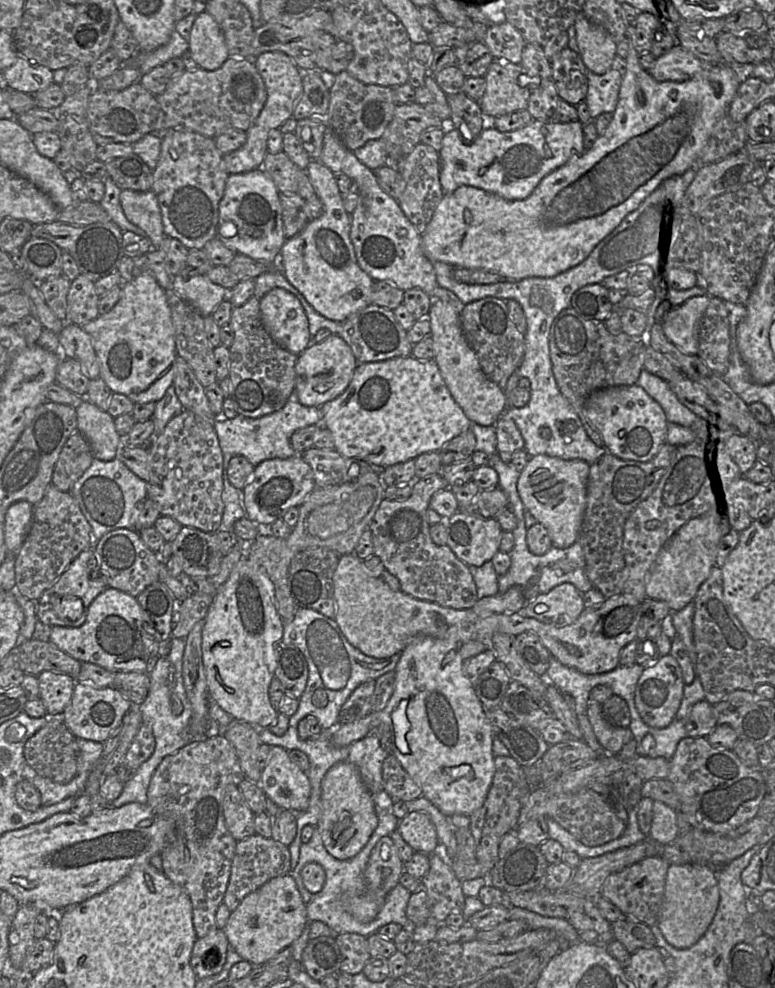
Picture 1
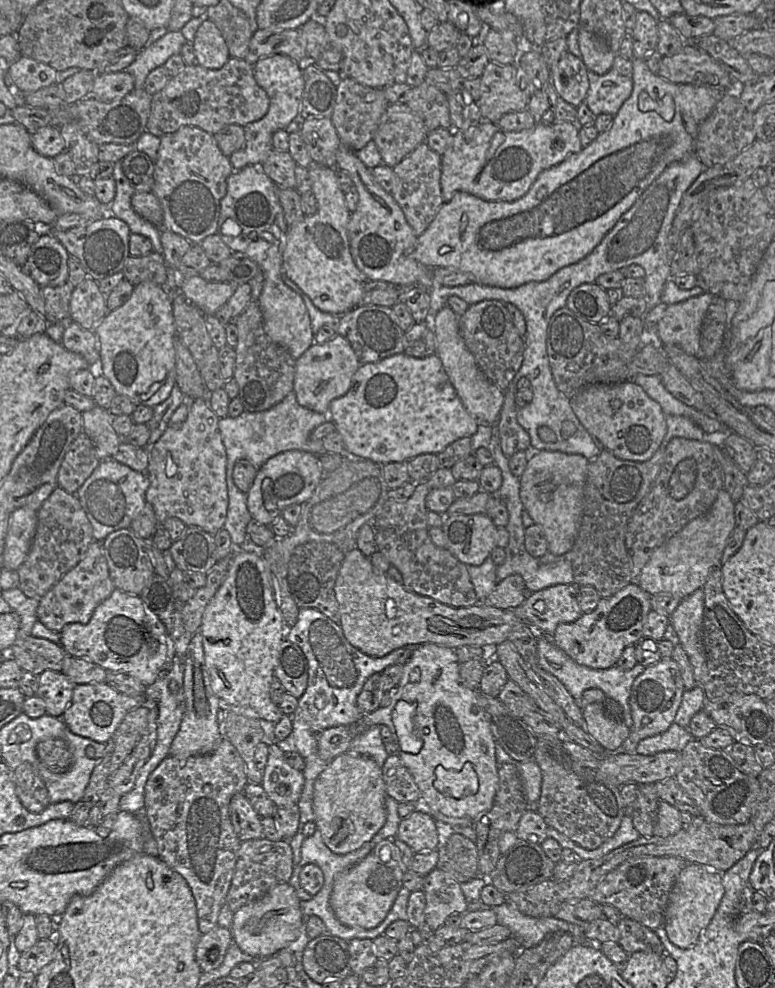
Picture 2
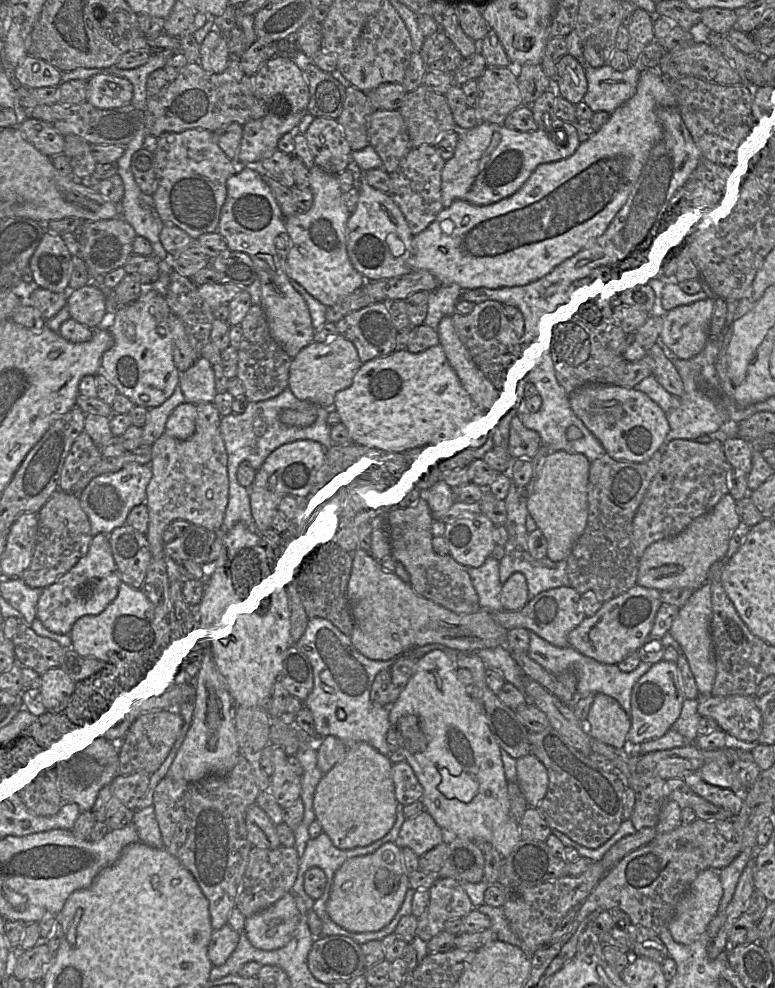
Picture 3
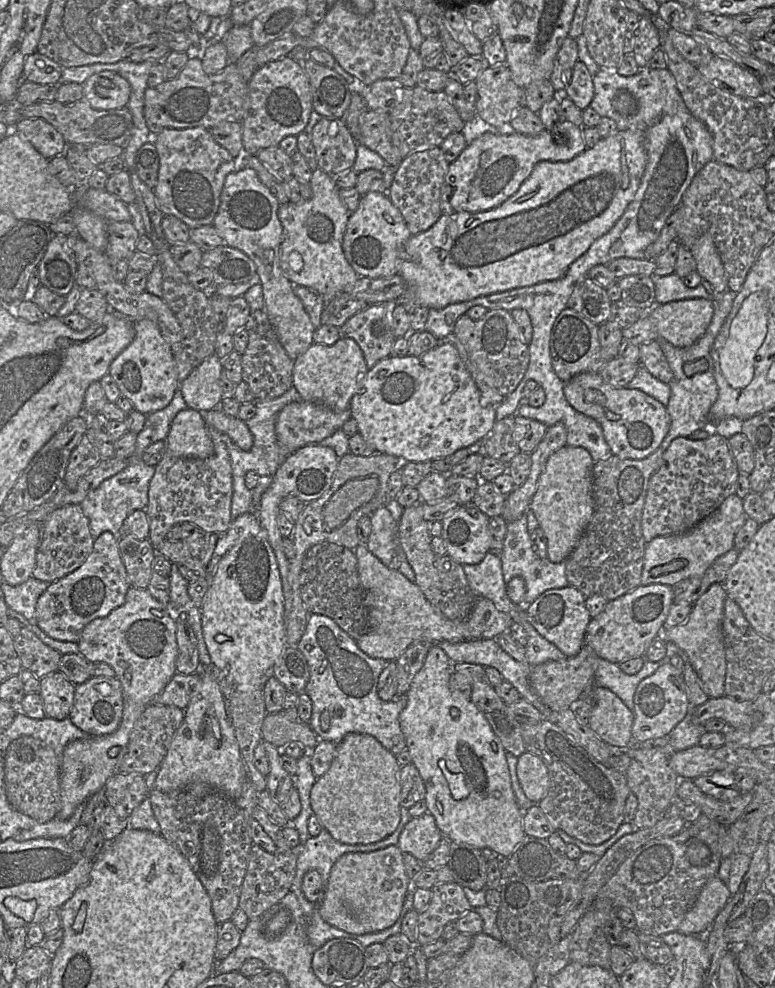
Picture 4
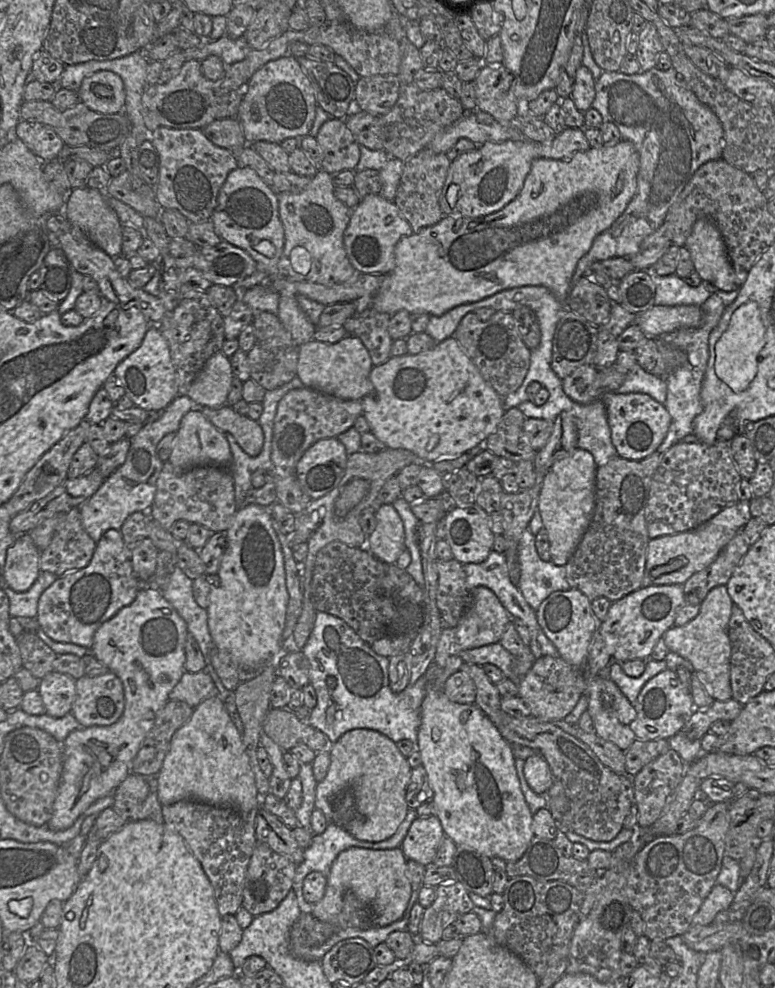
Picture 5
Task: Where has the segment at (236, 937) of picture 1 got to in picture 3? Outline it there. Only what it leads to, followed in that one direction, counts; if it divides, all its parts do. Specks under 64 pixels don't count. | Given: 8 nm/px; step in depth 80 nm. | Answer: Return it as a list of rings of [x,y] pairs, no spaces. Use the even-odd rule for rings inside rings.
[[[288,892],[268,908],[246,918],[244,932],[255,948],[277,950],[292,939],[299,920],[294,895]]]

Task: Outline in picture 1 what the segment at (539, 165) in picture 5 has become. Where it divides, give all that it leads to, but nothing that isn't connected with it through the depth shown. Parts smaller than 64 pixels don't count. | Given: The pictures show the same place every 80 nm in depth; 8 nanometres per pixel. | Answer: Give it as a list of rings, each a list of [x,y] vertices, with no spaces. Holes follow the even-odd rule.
[[[628,24],[625,31],[625,37],[629,42],[629,50],[625,59],[627,69],[622,77],[617,106],[603,134],[598,135],[590,148],[579,155],[572,156],[565,164],[542,178],[533,192],[523,200],[507,200],[496,194],[485,192],[484,190],[471,186],[460,186],[453,193],[444,195],[421,236],[422,250],[432,263],[444,262],[454,268],[482,269],[498,274],[502,280],[511,281],[518,281],[528,277],[547,278],[556,276],[585,260],[595,246],[610,234],[627,214],[637,209],[643,200],[662,183],[674,176],[683,174],[692,166],[700,163],[700,153],[706,145],[715,124],[724,115],[728,114],[728,107],[736,96],[740,86],[738,75],[730,66],[712,66],[705,67],[693,78],[684,82],[659,82],[641,66],[639,54],[634,48],[634,34],[634,26]]]

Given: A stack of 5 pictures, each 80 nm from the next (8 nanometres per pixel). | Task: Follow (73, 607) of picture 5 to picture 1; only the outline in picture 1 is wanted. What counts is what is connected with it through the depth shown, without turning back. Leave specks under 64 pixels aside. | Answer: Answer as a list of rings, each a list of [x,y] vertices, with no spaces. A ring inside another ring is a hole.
[[[90,547],[82,551],[69,565],[67,570],[54,582],[50,588],[45,590],[41,597],[37,600],[37,619],[41,623],[51,627],[79,627],[85,622],[88,607],[92,601],[107,587],[109,586],[106,583],[106,577],[103,574],[100,574],[100,567],[98,565],[93,547]],[[64,596],[74,596],[82,600],[83,611],[79,618],[69,620],[67,618],[60,618],[57,615],[54,606],[58,606]]]

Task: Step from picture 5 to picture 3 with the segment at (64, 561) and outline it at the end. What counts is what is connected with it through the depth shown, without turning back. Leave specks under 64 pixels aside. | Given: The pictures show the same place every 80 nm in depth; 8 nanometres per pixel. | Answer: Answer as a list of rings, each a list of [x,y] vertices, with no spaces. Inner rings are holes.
[[[58,489],[38,512],[34,552],[29,567],[20,578],[31,588],[45,589],[87,554],[92,539],[90,522],[81,507],[79,497]]]

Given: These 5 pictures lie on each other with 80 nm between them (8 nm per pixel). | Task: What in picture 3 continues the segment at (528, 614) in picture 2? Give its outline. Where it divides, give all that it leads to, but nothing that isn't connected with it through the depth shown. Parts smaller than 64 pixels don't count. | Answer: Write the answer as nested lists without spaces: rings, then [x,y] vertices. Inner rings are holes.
[[[571,586],[549,589],[536,595],[517,611],[488,611],[493,620],[507,630],[522,627],[535,632],[554,646],[569,647],[568,635],[587,616],[584,613],[581,594]]]

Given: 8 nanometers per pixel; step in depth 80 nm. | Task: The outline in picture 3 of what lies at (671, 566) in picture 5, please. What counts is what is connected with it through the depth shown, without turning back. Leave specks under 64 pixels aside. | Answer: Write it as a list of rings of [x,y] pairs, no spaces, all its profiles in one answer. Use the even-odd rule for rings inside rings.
[[[728,493],[708,513],[694,519],[678,535],[652,543],[640,558],[637,584],[660,592],[677,588],[697,590],[708,581],[711,567],[716,562],[725,559],[731,536],[740,522],[736,512],[736,500]]]

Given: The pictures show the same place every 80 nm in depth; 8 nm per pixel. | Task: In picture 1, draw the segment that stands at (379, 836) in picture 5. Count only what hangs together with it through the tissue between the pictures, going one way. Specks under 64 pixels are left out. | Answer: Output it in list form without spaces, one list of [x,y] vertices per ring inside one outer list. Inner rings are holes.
[[[349,761],[333,765],[321,782],[321,816],[318,828],[321,839],[328,853],[338,860],[347,860],[356,856],[366,845],[378,825],[373,796],[362,781],[358,768]]]

